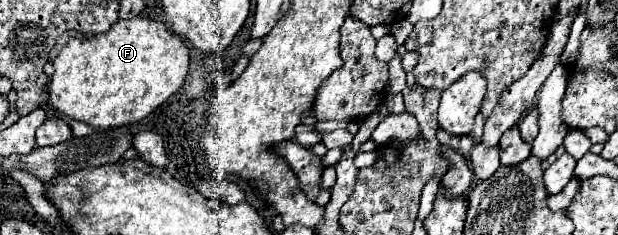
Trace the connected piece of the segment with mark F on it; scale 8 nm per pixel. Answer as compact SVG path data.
M137 16L131 20L117 20L103 34L93 34L89 38L69 38L65 48L53 60L53 66L55 74L49 84L49 102L63 116L95 128L117 128L141 122L181 88L189 70L189 48L163 22Z

